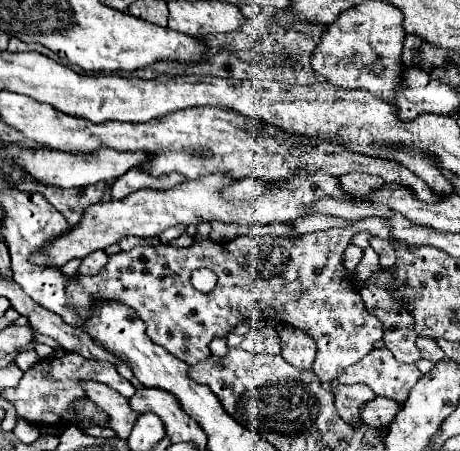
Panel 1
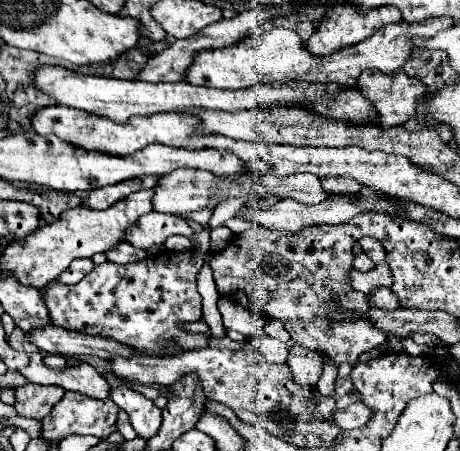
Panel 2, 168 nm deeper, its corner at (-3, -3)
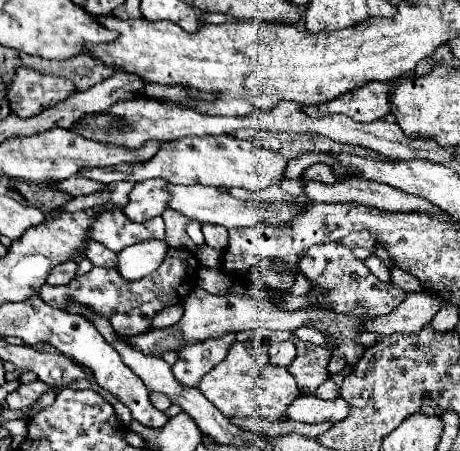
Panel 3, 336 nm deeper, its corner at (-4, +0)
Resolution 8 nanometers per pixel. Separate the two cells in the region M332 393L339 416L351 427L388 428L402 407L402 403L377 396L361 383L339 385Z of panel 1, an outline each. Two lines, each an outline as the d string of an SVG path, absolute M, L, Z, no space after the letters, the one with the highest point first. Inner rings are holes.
M357 383L352 386L339 385L333 388L335 406L339 416L351 427L362 427L360 412L367 402L374 400L377 396L367 385Z
M376 396L374 400L367 402L360 412L363 426L375 429L388 428L401 411L401 407L402 403L398 401Z

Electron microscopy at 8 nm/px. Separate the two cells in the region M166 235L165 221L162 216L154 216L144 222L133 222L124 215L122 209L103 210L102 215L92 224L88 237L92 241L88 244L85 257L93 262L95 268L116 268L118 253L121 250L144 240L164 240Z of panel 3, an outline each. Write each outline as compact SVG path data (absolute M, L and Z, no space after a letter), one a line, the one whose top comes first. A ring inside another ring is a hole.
M122 209L103 210L88 231L91 241L100 242L115 253L144 240L164 240L165 235L162 216L154 216L144 222L133 222L124 215Z
M92 241L88 244L85 257L93 262L95 268L116 268L118 263L118 253L112 252L100 242Z

